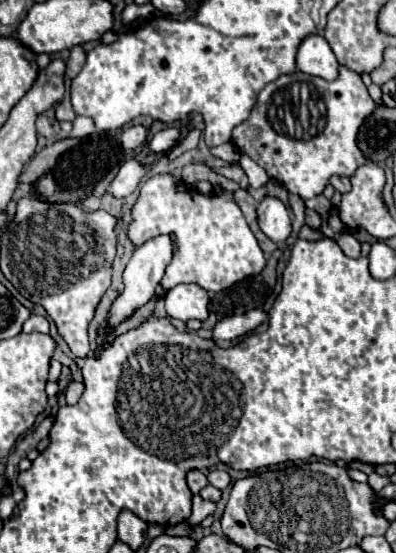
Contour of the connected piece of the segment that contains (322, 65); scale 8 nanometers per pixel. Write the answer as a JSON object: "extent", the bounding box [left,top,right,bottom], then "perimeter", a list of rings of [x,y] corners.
{"extent":[297,35,339,81],"perimeter":[[[309,35],[307,39],[303,39],[297,51],[297,69],[327,81],[339,75],[339,63],[329,43],[321,35]]]}

